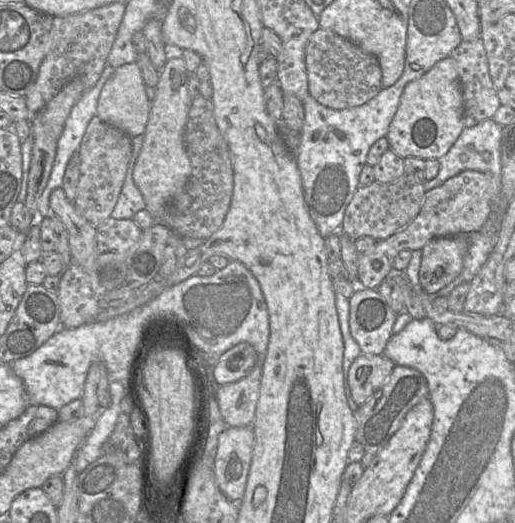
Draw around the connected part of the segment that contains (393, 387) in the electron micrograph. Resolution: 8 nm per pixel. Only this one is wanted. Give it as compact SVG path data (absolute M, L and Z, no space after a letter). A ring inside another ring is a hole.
M396 365L384 385L354 413L356 441L362 444L366 453L375 455L400 429L406 414L425 397L429 397L429 388L424 375L414 368Z

